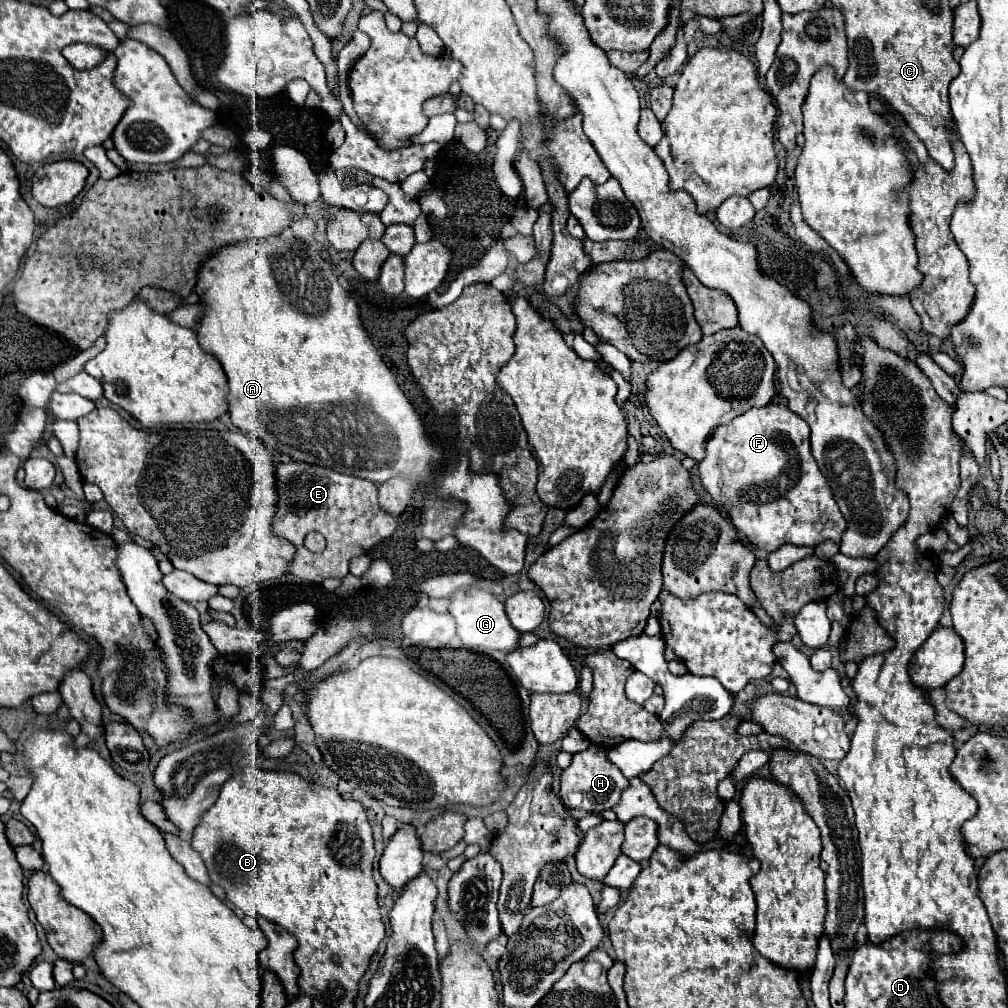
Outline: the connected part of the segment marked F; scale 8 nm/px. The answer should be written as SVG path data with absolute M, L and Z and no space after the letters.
M772 402L764 408L752 408L736 416L732 422L718 426L706 444L706 456L698 464L698 478L702 482L702 488L714 502L720 502L720 506L728 504L730 522L746 538L750 550L754 552L772 554L784 544L810 548L826 540L838 544L840 536L848 528L846 518L840 514L840 508L832 498L828 480L810 454L808 438L808 424L786 406Z

